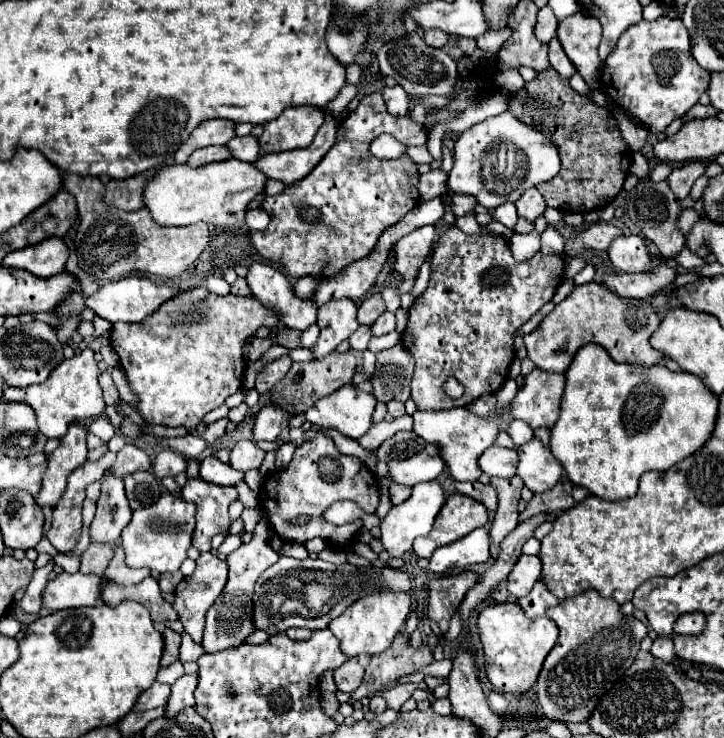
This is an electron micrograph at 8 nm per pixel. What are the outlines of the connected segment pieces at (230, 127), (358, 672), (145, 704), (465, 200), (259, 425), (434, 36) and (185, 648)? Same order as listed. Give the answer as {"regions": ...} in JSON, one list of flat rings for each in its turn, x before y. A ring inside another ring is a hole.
{"regions":[[[213,119,213,121,203,121,187,139,179,151,175,153,175,163,185,163,187,157,199,149,199,147,209,147,209,145,225,145,229,139,235,137,235,125,227,119]],[[357,657,347,659,341,667,337,667,333,671,333,679,335,679,337,689,345,691,345,693,355,691,357,685,363,681,363,675,365,675,365,669,363,669,363,665,359,663]],[[153,683,147,691,143,691,143,695,139,695,139,699,135,701,135,711,147,711,147,709,155,709,155,707,163,707,169,699,171,687,165,683]],[[459,193,451,195,451,209,453,209,453,213,455,213,457,217,471,213,471,211,475,209,475,203,477,203,477,201,471,199,471,195,459,195]],[[265,405,257,417,255,417,255,427,253,427,253,439,255,441,275,441,283,429,289,427,289,415,279,409]],[[425,31,425,41,431,47,439,49,439,47,443,47,447,43,447,39,449,39,449,35,445,31]],[[181,633,181,651,179,651,179,661,181,663,191,663,197,661,203,655,203,647,197,645,187,633]]]}

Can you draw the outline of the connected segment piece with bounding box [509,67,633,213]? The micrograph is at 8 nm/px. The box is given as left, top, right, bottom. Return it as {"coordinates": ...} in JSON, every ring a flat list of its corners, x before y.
{"coordinates":[[553,67,539,73,537,79,527,83,519,93,513,93,509,99,509,111,519,121,537,127,543,133,551,133,551,139,555,141,555,145,559,149,561,163,563,163,561,171,557,173,557,177,553,177,547,183,539,183,539,187,537,187,549,207,563,209,563,211,575,211,575,213,597,211,597,209,609,205,617,197,617,193,623,189,623,181,629,175,629,163,631,163,633,153,627,147,627,143,623,141,623,137,617,129,617,123,615,123,615,117,605,107,587,103,587,99,581,97,577,91,573,91,569,87,569,81,563,79]]}

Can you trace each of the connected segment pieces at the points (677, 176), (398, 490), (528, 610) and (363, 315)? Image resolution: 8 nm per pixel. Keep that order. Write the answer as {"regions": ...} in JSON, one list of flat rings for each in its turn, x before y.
{"regions":[[[685,163,683,167,679,169,673,169,673,173,669,175,669,185,671,185,671,191,679,197,679,199,685,199,693,187,693,183,705,173,707,165,705,163]],[[391,483,391,487,389,487,389,495,391,495,391,503,393,503,393,505,399,505,399,503,403,503,403,499,407,499,407,497,411,495,411,487]],[[537,581,535,587,531,589,531,593,523,599,517,599,517,605,523,609,523,613,529,617,529,619,537,619,537,617,543,617,547,609,555,607,559,603,557,597,553,597,547,587]],[[369,293,369,295,363,299,363,303,359,305,357,319,359,319,361,325,373,325,383,311,385,311,383,297,381,297,379,293]]]}

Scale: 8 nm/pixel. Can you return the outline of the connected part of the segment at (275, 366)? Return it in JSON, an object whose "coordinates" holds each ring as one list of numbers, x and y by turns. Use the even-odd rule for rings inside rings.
{"coordinates":[[287,355,269,361,269,363,267,363,259,373,257,373,255,389,257,389,259,393,267,393,267,391,269,391,269,389,279,381,279,379,285,377,285,373,289,371,291,363,293,363,293,361,291,361]]}

